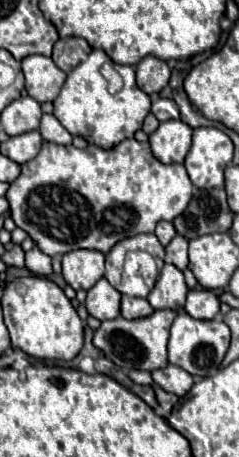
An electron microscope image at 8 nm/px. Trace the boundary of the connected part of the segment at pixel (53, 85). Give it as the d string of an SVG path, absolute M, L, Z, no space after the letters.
M27 56L21 60L21 68L25 74L25 90L37 102L53 102L65 82L65 72L55 66L55 62L47 56Z

